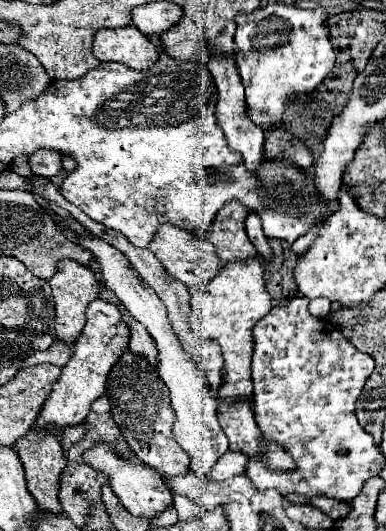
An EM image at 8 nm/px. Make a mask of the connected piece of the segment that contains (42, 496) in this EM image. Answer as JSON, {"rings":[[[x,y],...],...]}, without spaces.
{"rings":[[[29,431],[17,443],[17,447],[19,447],[19,457],[23,461],[23,467],[25,467],[27,489],[35,497],[37,505],[43,511],[53,513],[53,515],[63,513],[63,507],[59,503],[59,479],[61,479],[61,473],[63,473],[63,469],[67,465],[67,459],[63,457],[63,449],[61,449],[59,441],[53,435],[49,435],[49,433],[33,433],[33,431]]]}

